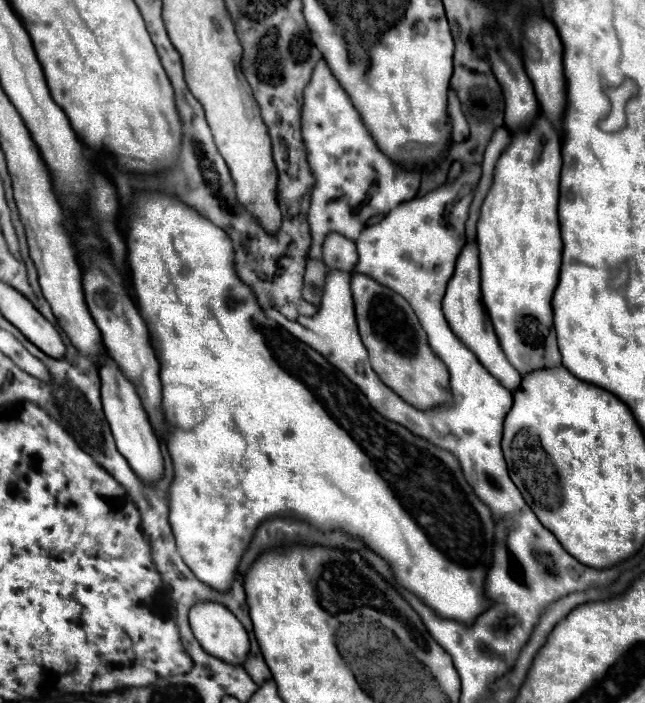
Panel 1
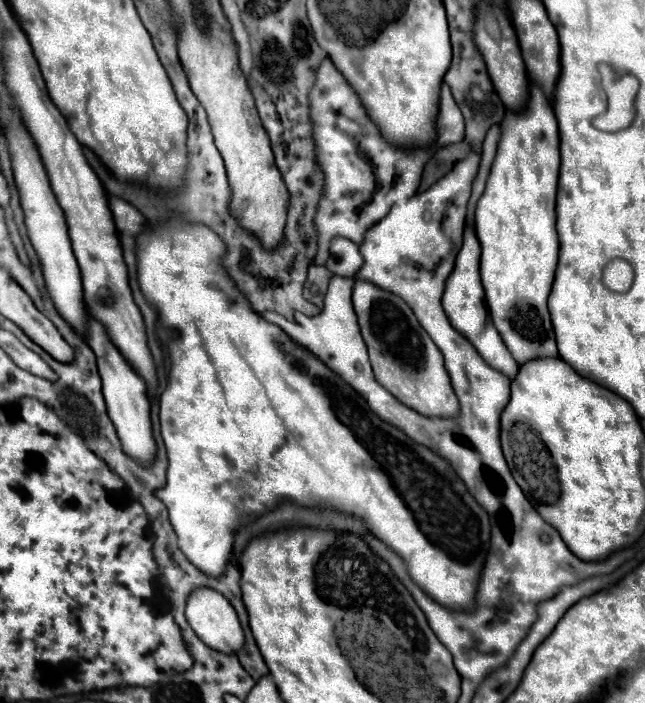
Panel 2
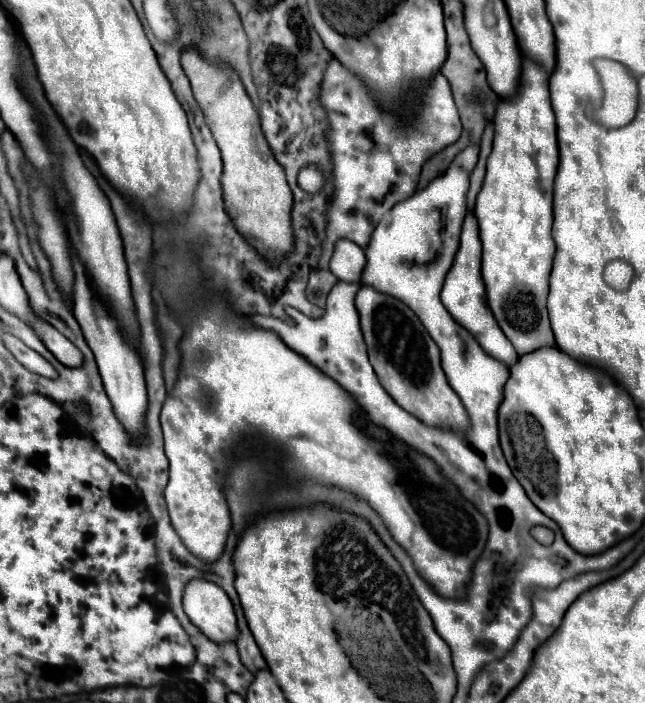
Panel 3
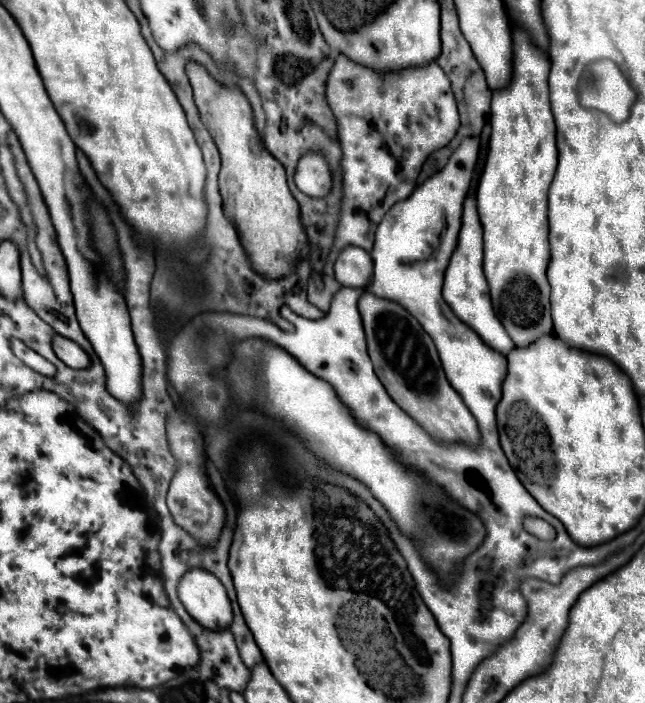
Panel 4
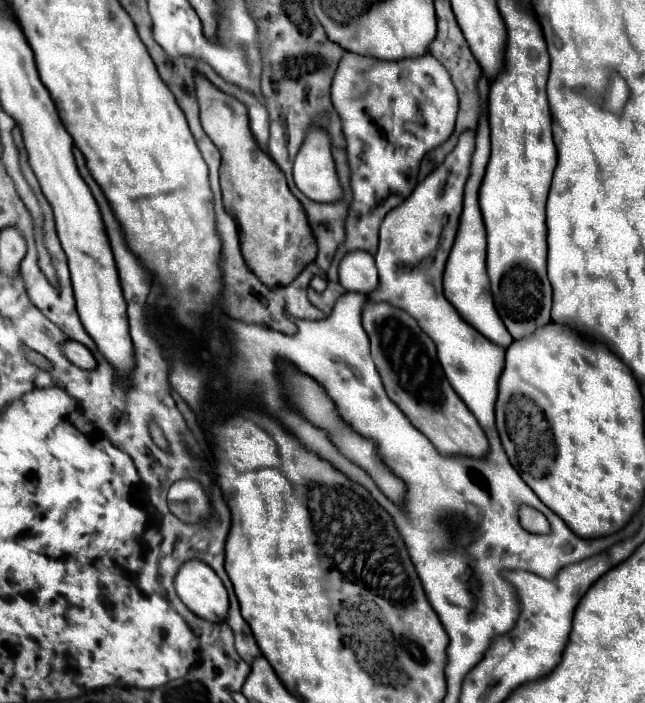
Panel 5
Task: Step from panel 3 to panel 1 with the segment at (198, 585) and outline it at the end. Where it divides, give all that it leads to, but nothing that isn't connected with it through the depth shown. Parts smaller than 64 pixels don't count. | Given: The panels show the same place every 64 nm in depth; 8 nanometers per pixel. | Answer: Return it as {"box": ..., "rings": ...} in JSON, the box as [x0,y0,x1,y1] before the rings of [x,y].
{"box":[188,602,250,666],"rings":[[[200,602],[200,604],[192,606],[188,616],[190,616],[190,626],[192,626],[196,640],[208,654],[212,654],[214,658],[218,658],[226,664],[232,664],[232,666],[242,666],[246,662],[248,652],[250,652],[248,634],[244,630],[244,626],[238,622],[238,618],[234,614],[230,614],[228,608],[224,608],[222,604],[214,604],[214,602]]]}

